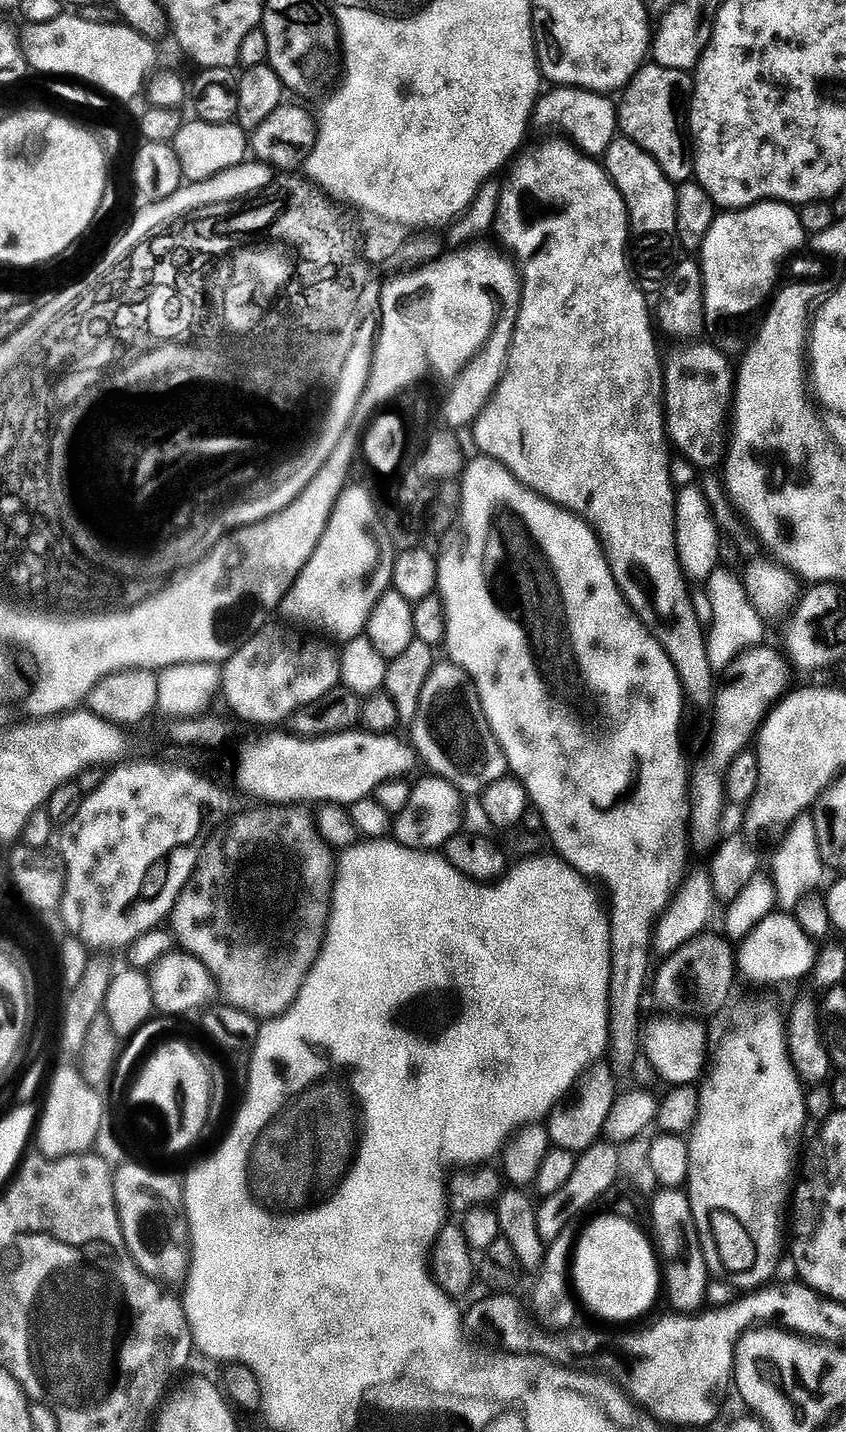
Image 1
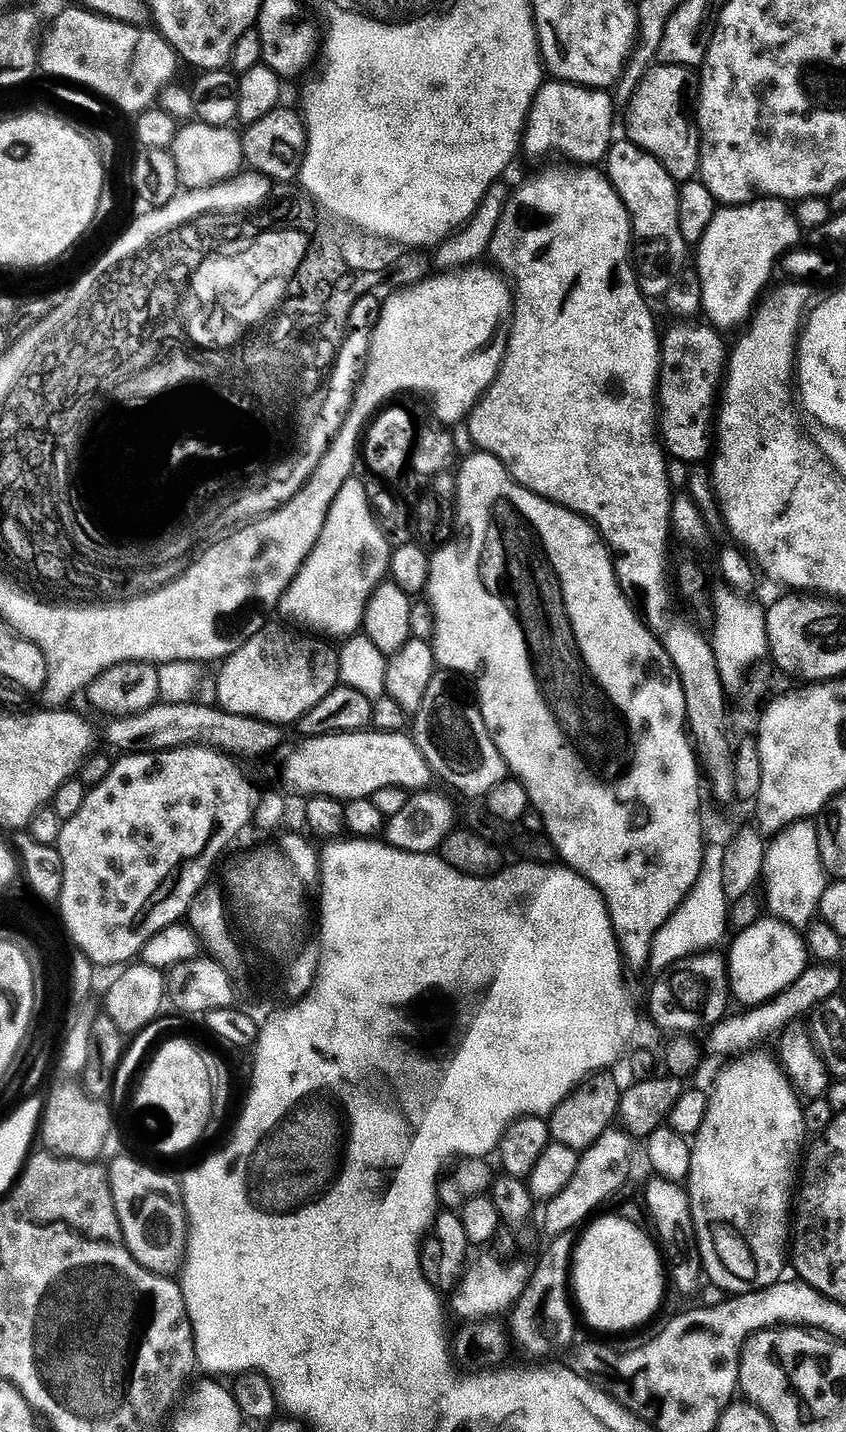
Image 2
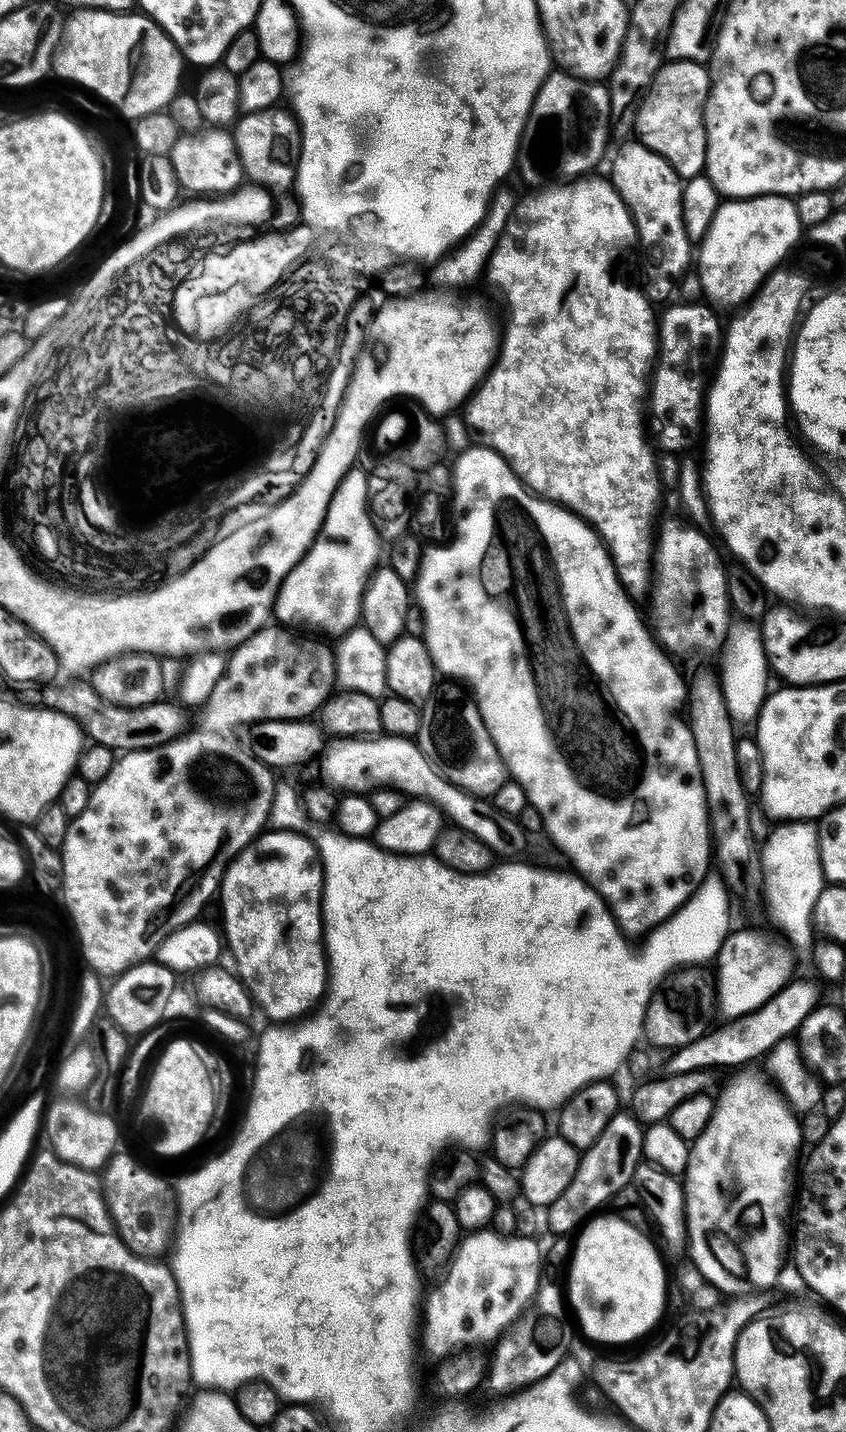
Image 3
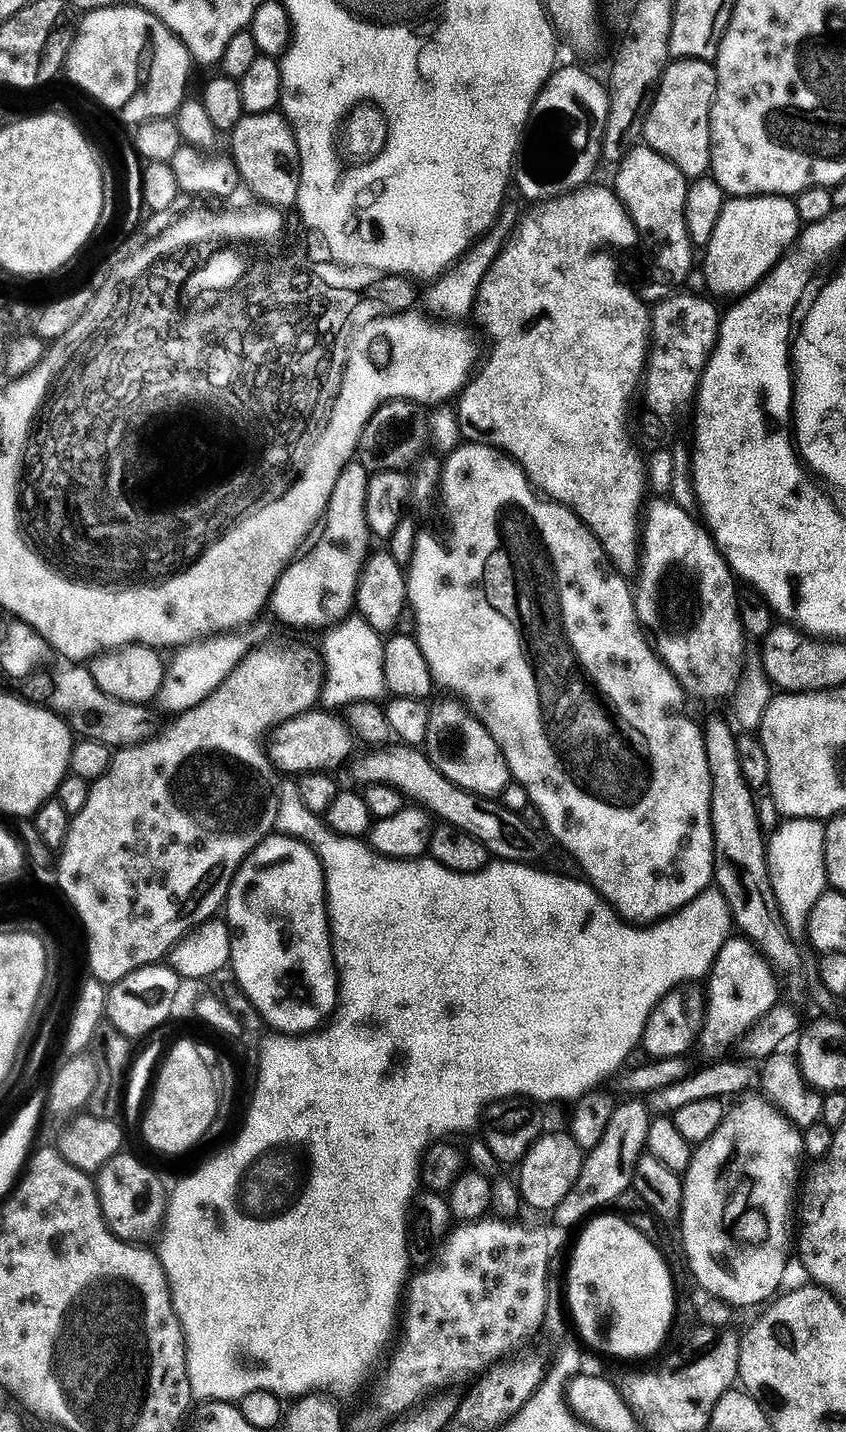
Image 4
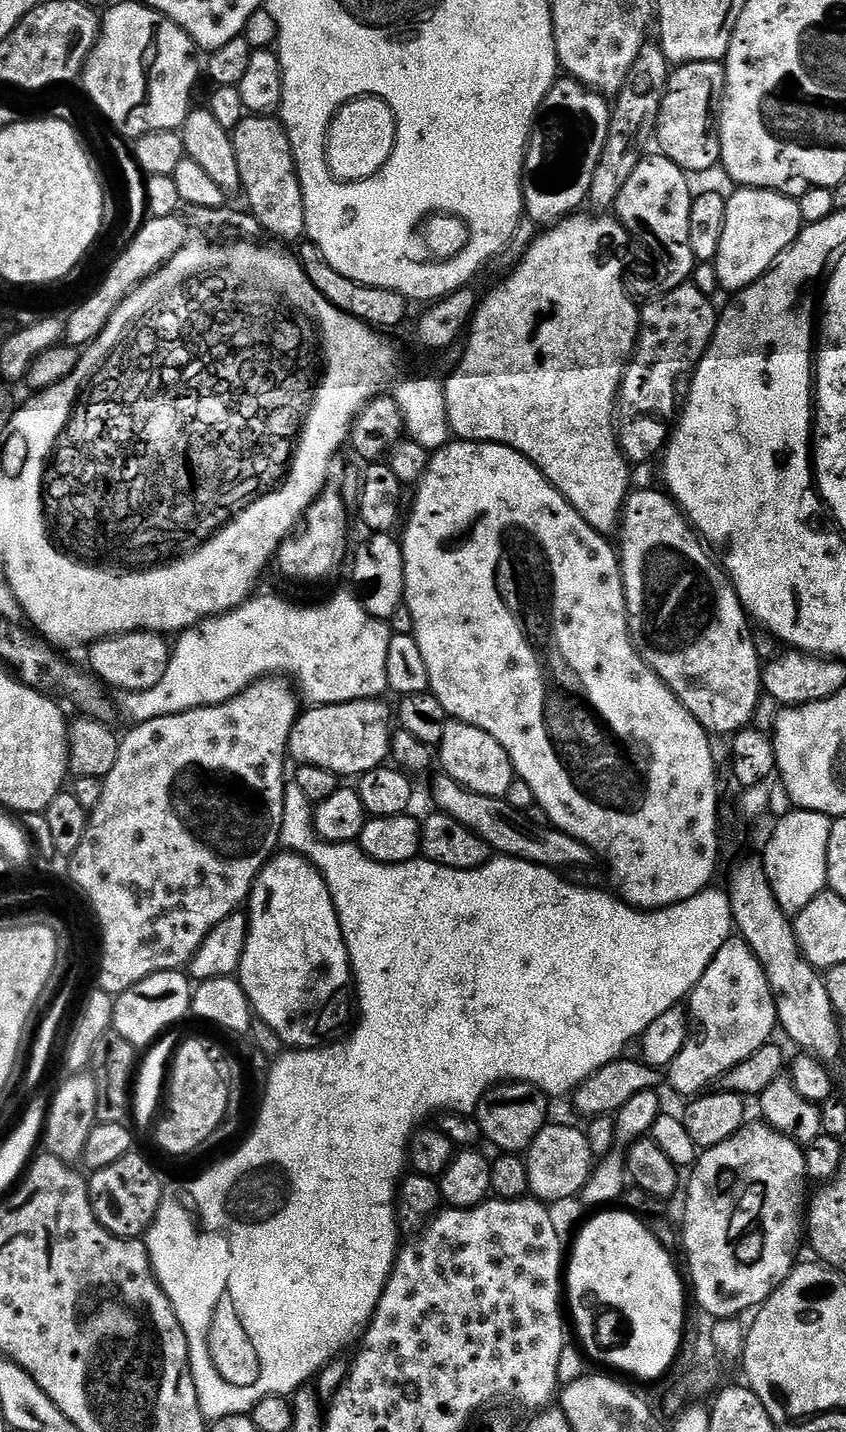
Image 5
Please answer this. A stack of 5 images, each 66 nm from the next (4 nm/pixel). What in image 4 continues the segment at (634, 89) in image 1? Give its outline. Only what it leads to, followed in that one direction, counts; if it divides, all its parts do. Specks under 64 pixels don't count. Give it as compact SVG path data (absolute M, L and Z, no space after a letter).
M676 60L665 69L650 100L652 109L642 120L643 143L678 166L689 181L707 177L712 166L712 104L715 101L715 67L707 60Z

